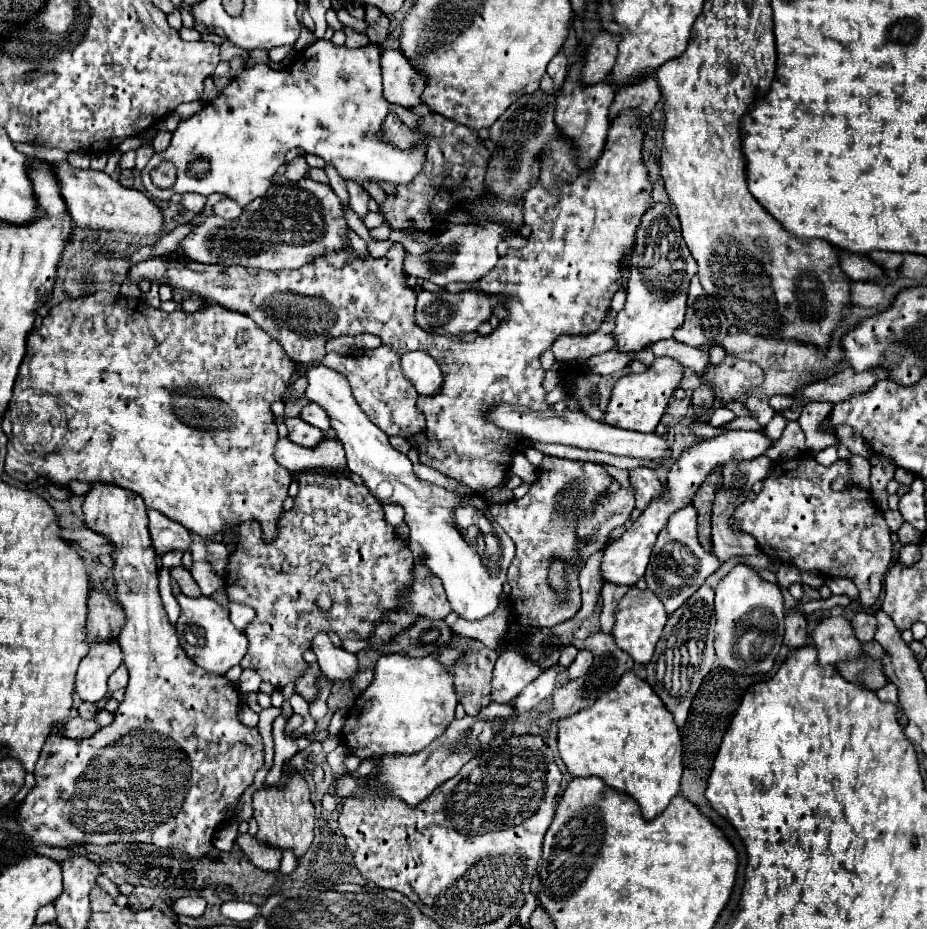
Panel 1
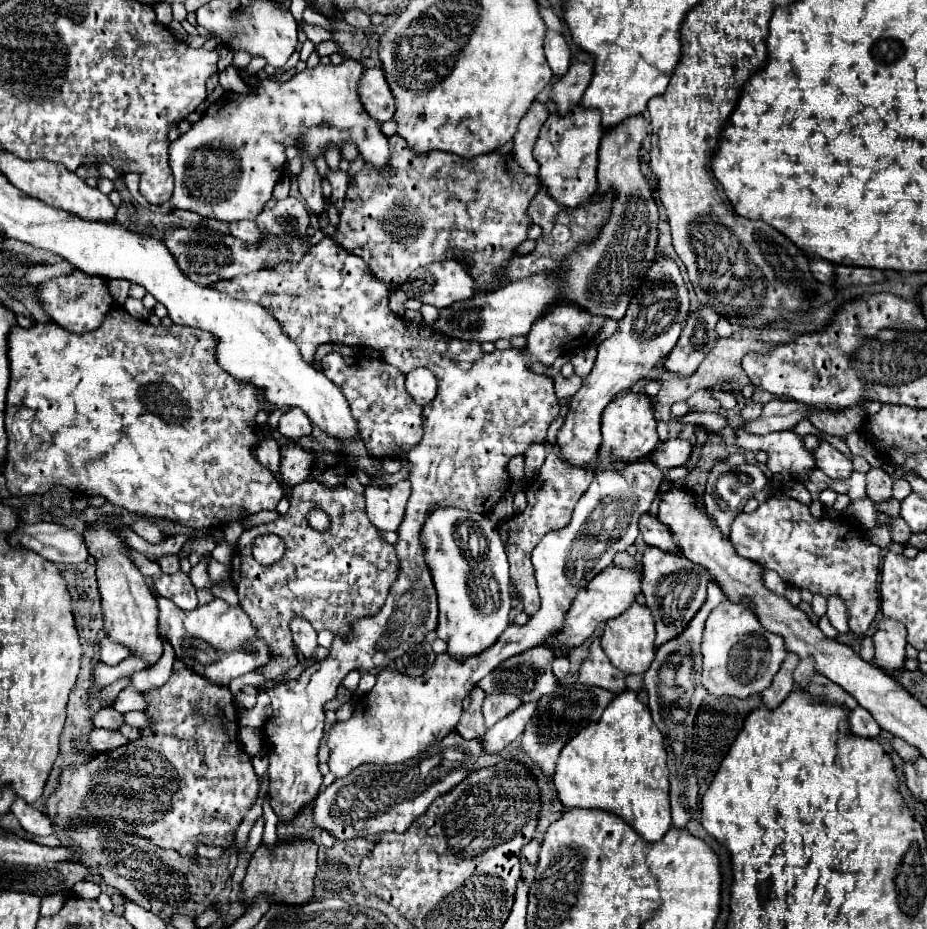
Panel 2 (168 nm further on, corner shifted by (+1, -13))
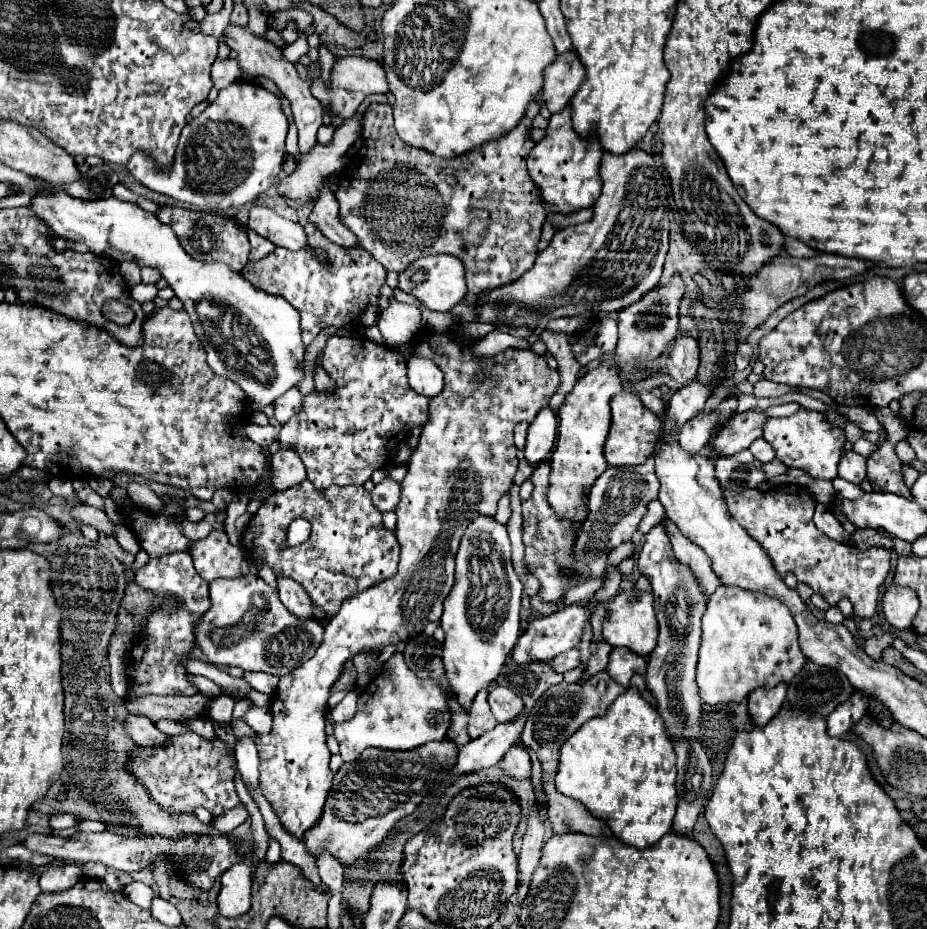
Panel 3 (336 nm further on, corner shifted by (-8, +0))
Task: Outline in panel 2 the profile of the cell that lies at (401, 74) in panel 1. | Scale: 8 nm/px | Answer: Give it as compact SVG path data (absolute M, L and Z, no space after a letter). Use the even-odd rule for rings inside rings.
M380 67L366 69L358 83L358 95L362 107L374 117L376 121L384 123L390 121L394 115L394 99L390 97L390 89L386 85L384 73Z

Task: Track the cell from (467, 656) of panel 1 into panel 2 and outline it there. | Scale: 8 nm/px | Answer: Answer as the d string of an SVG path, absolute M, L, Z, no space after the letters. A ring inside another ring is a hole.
M474 687L470 691L470 705L468 709L462 713L458 725L456 725L456 733L466 739L466 741L472 741L472 739L478 739L486 733L486 725L484 725L484 717L482 717L482 701L484 701L486 693L482 693L482 689Z

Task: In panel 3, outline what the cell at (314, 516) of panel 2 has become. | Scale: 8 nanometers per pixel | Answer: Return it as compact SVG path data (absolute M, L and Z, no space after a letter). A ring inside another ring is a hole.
M331 336L321 356L321 364L337 384L335 396L305 396L303 410L295 414L279 432L281 448L293 446L315 488L333 484L363 484L373 470L383 468L407 436L427 422L429 398L419 396L407 382L405 356L385 344L361 338Z

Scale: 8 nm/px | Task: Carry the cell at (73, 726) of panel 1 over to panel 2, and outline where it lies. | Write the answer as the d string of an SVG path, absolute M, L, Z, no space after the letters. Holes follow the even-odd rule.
M96 729L90 733L90 743L102 753L102 751L112 751L118 749L126 743L130 743L126 737L122 737L118 731L108 731L108 729Z

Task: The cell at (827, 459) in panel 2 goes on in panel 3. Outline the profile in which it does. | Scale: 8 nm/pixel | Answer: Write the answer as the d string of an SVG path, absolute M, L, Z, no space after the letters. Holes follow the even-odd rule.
M843 450L843 456L839 460L839 476L849 482L861 484L861 480L865 478L865 458L851 450Z

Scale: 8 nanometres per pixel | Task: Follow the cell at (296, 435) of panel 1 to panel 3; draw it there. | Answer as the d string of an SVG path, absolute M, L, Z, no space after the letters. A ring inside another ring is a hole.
M281 448L271 456L271 484L275 490L291 488L307 478L303 462L293 448Z

